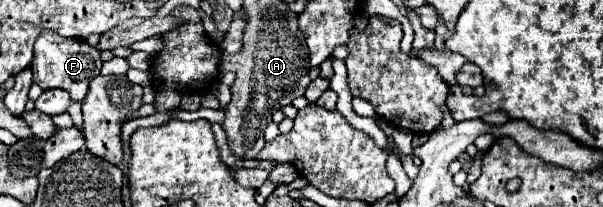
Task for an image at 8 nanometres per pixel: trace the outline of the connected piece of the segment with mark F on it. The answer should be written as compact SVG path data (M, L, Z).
M44 31L36 39L34 45L34 59L32 59L32 73L34 73L34 83L40 85L44 91L46 89L64 89L68 91L72 101L82 101L88 83L100 75L100 51L96 47L90 47L84 39L64 39L58 33Z

